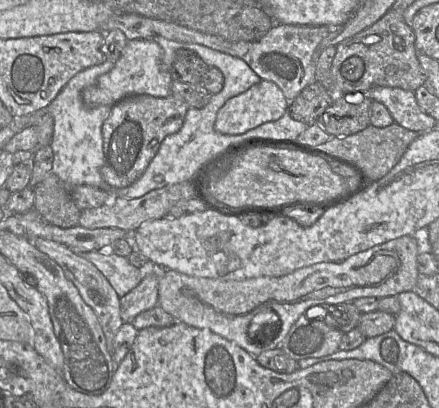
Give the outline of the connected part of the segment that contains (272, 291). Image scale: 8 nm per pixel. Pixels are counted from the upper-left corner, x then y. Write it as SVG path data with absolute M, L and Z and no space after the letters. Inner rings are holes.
M405 235L398 237L396 239L390 240L388 242L375 245L367 250L364 250L362 252L356 253L345 260L342 260L340 262L321 262L317 263L311 266L303 267L298 270L295 270L294 272L281 276L281 277L258 277L258 278L250 278L245 280L218 280L218 279L211 279L211 278L196 278L196 277L190 277L185 274L181 274L179 272L176 272L174 270L167 270L167 269L158 269L158 301L157 305L161 307L166 313L171 315L176 322L180 322L183 324L186 324L190 327L198 328L198 329L207 329L214 334L217 334L221 336L222 338L234 343L235 345L239 346L249 354L251 354L254 357L257 357L262 351L264 350L270 350L279 347L280 343L283 341L285 336L288 334L289 330L293 326L293 324L298 320L298 318L305 314L305 312L312 306L329 306L329 305L336 305L341 304L344 302L352 302L353 300L360 298L360 297L375 297L375 298L383 298L387 296L394 296L398 295L401 292L410 291L413 290L417 278L419 275L418 269L417 269L417 256L420 253L420 247L418 244L418 241L412 236L412 235ZM260 312L275 312L279 316L279 325L276 329L273 329L272 327L267 327L267 331L264 334L264 337L261 338L261 340L256 339L256 341L259 341L260 343L254 343L249 337L248 337L248 328L250 326L250 323L253 319L253 317L260 313Z

